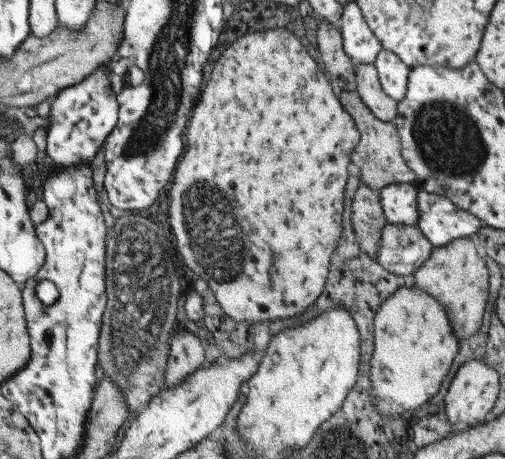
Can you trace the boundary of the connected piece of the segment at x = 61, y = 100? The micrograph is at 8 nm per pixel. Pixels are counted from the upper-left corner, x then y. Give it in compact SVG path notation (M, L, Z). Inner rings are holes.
M108 64L98 67L80 83L61 90L52 100L50 113L46 119L50 124L46 129L45 151L56 166L76 168L76 166L90 165L118 119L118 100L110 86Z

